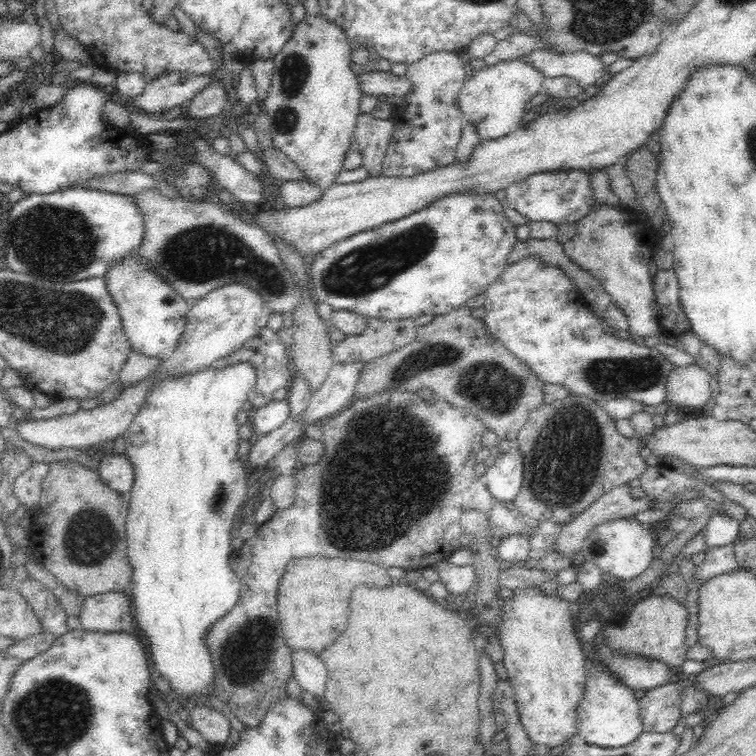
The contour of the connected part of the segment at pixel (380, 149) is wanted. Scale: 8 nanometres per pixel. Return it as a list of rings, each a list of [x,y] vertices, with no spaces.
[[[371,113],[360,114],[354,129],[355,141],[362,156],[361,165],[370,177],[380,177],[385,152],[394,128],[389,118],[376,118]]]

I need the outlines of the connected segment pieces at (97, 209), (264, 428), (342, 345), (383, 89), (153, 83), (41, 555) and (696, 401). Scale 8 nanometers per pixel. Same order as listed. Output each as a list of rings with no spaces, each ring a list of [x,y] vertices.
[[[90,188],[26,196],[14,203],[8,214],[12,236],[6,246],[5,269],[47,281],[104,277],[112,262],[132,255],[145,236],[143,213],[131,196]]]
[[[274,398],[264,406],[251,409],[250,422],[255,436],[265,435],[280,428],[290,414],[289,402],[286,399],[277,400]]]
[[[370,319],[361,333],[346,335],[343,340],[332,343],[333,358],[339,362],[359,360],[364,365],[370,364],[372,360],[410,344],[416,338],[417,328],[414,319]]]
[[[376,70],[368,71],[358,75],[362,94],[370,96],[404,96],[411,92],[413,84],[406,75],[396,76],[390,71],[378,72]]]
[[[172,71],[149,80],[144,90],[127,104],[131,110],[154,114],[164,114],[178,105],[187,104],[213,79],[212,74],[195,75]]]
[[[57,461],[49,464],[41,487],[40,502],[33,509],[33,512],[36,512],[36,524],[34,522],[29,528],[34,532],[32,556],[38,562],[42,562],[44,568],[49,570],[60,584],[82,596],[126,590],[126,586],[130,586],[133,568],[127,555],[125,524],[129,503],[124,495],[112,490],[101,479],[98,470],[88,469],[72,461]]]
[[[699,365],[674,367],[668,375],[667,401],[673,407],[705,408],[714,398],[711,376]]]

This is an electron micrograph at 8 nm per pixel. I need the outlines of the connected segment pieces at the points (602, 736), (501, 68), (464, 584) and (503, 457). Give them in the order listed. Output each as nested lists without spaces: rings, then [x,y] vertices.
[[[593,662],[587,670],[585,694],[577,709],[577,740],[600,748],[620,748],[633,744],[645,731],[639,705],[630,688],[608,670],[600,670]]]
[[[524,57],[505,60],[492,66],[482,66],[470,78],[458,94],[458,107],[462,118],[476,127],[480,140],[494,140],[514,132],[521,126],[522,116],[528,102],[543,92],[545,76]]]
[[[438,562],[436,568],[439,580],[444,583],[448,595],[462,601],[466,591],[475,584],[477,574],[475,568],[468,566],[454,566],[448,562]]]
[[[514,446],[506,454],[500,454],[494,465],[487,468],[484,483],[500,503],[511,505],[520,492],[524,476],[523,458],[522,452]]]

